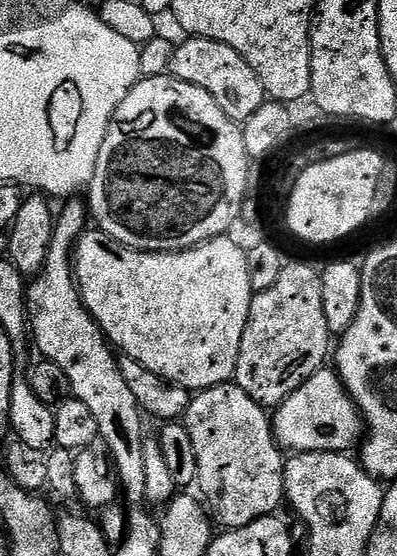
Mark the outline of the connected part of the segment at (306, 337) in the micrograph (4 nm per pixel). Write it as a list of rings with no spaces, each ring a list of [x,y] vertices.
[[[287,263],[282,269],[276,286],[257,293],[250,303],[248,322],[244,326],[244,338],[240,342],[240,354],[236,362],[234,380],[239,388],[267,410],[283,404],[308,378],[318,373],[327,363],[332,352],[332,333],[324,319],[324,298],[322,297],[322,274],[310,264]]]

